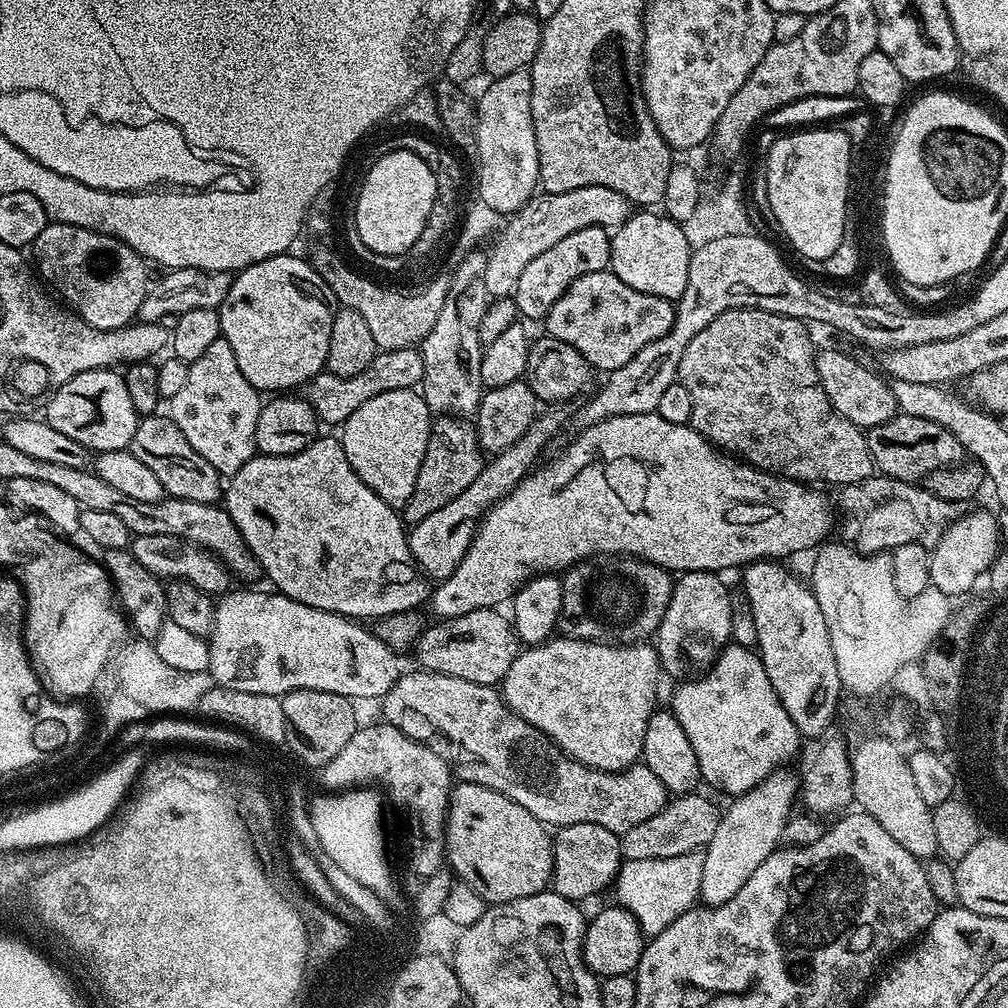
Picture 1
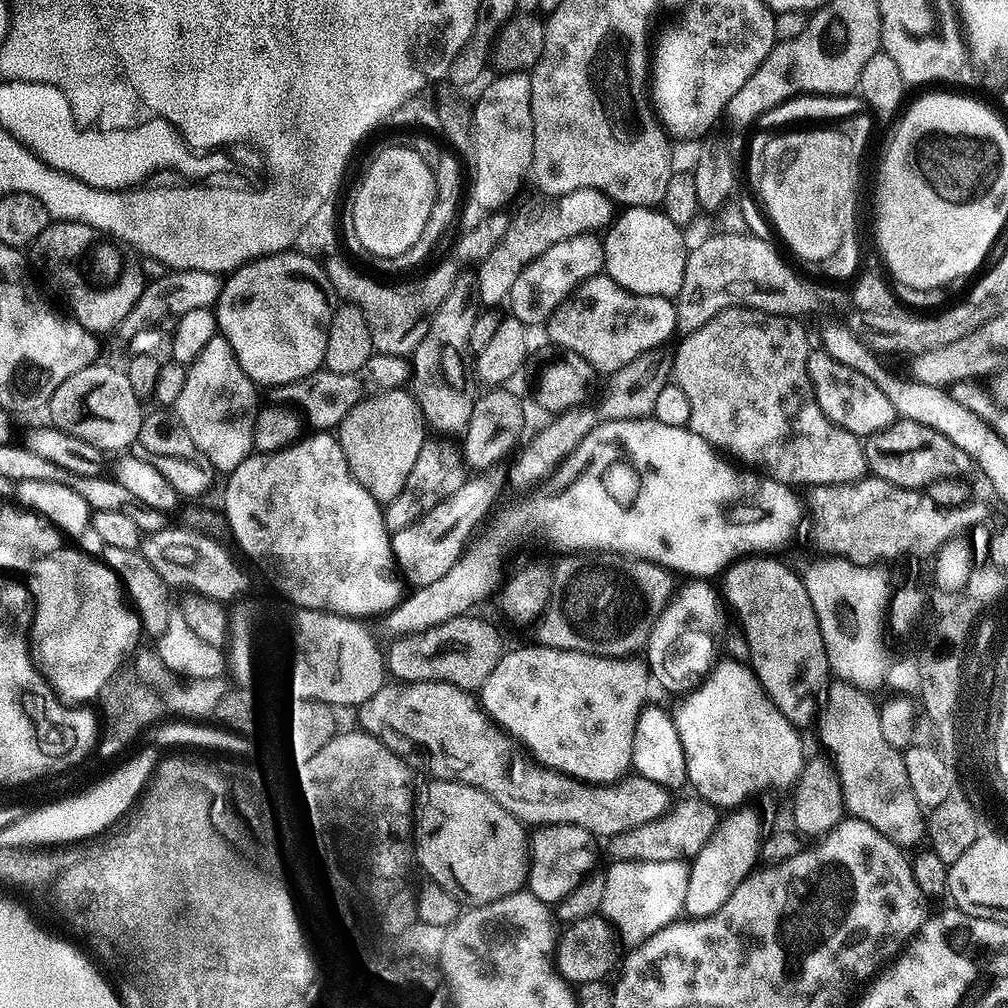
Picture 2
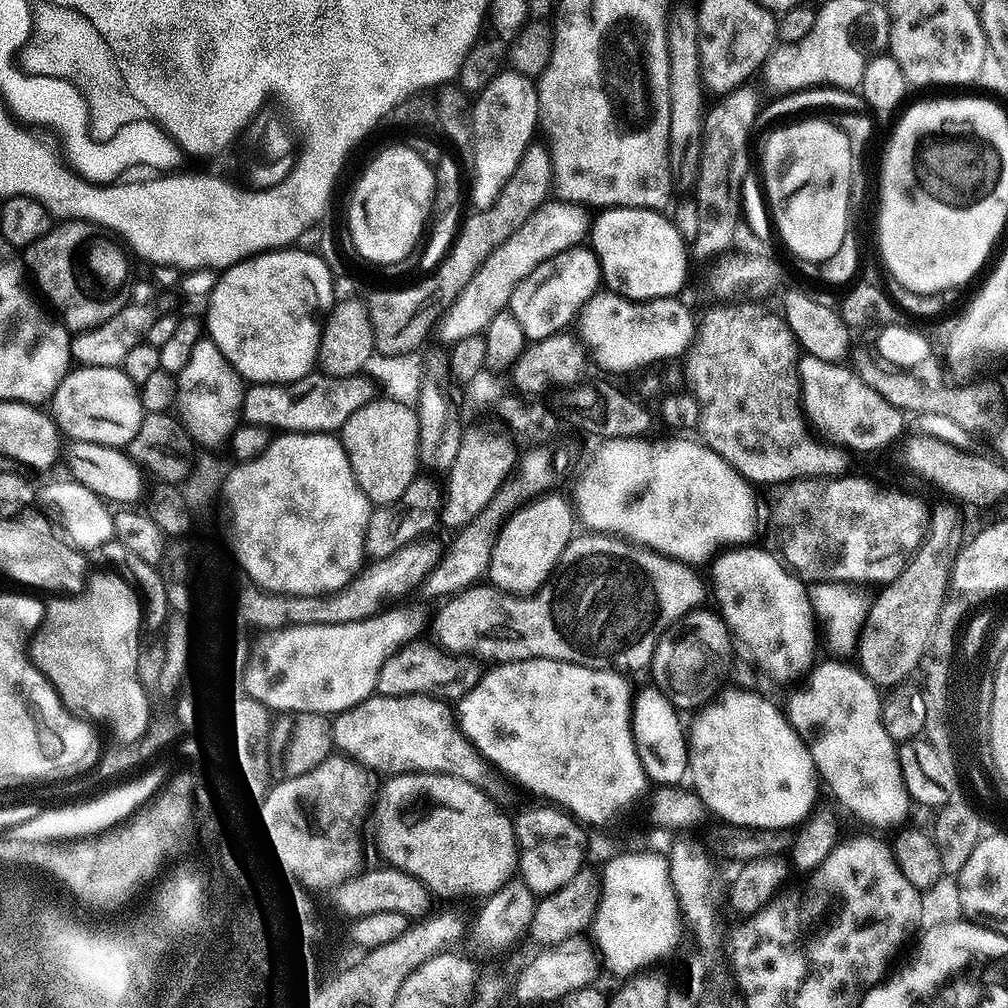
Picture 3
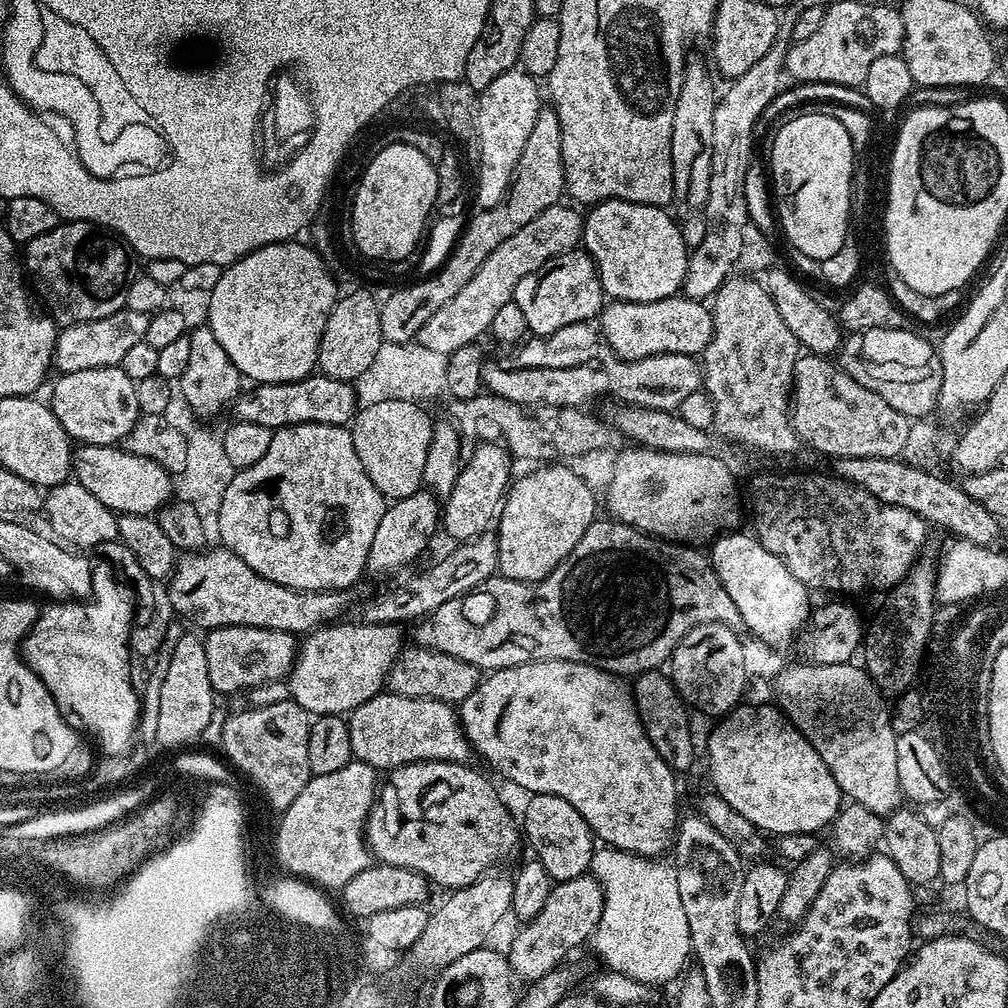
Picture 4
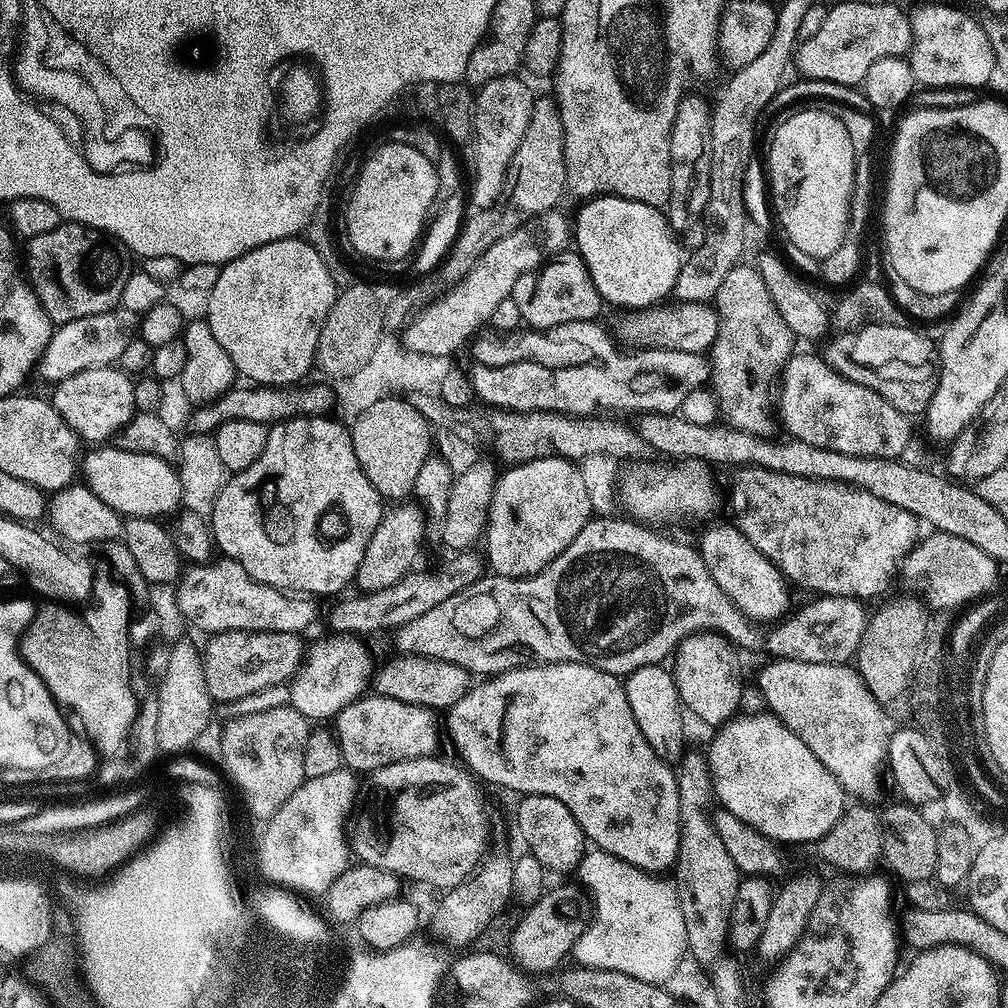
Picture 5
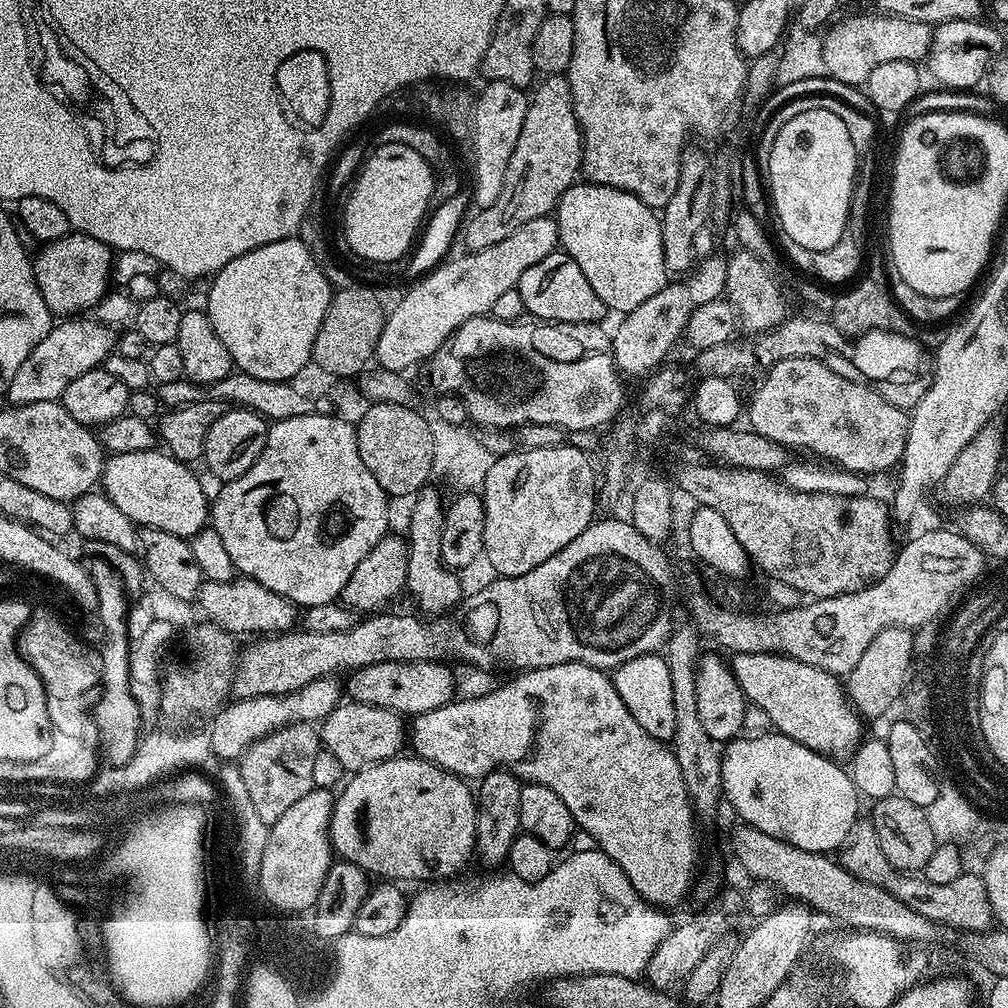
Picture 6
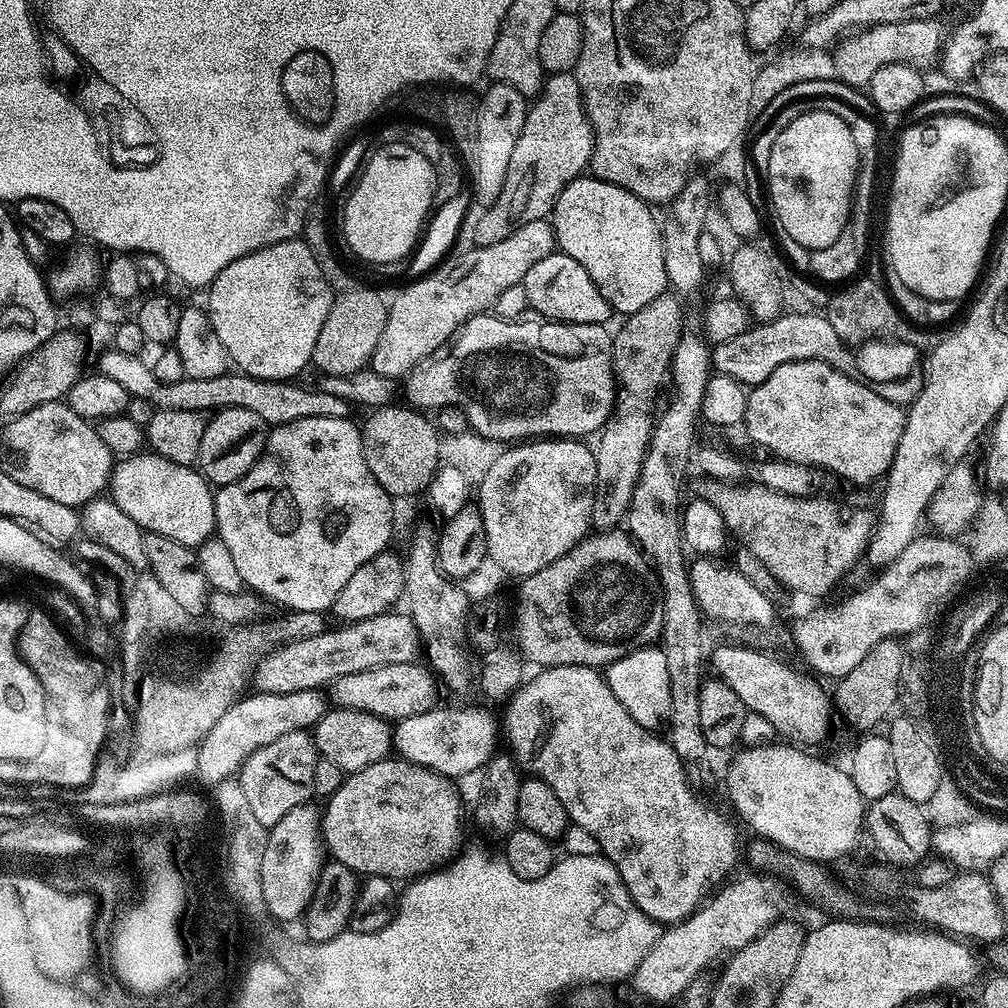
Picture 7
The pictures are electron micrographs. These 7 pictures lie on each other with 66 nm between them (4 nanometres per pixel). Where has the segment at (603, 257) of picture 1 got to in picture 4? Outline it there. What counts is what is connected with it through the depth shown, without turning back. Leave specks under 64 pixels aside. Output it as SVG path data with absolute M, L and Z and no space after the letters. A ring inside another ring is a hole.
M587 251L563 252L561 256L548 260L539 272L522 278L512 299L518 310L522 310L522 318L526 318L526 326L532 336L554 334L554 330L562 330L562 326L591 321L602 307L602 289L600 277L596 275L596 264Z

